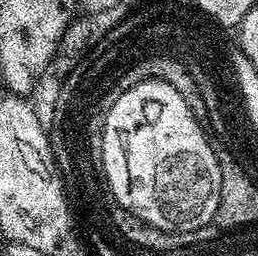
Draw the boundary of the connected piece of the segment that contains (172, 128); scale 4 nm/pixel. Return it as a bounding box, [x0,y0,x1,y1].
[102,81,221,233]

